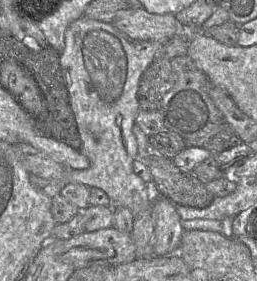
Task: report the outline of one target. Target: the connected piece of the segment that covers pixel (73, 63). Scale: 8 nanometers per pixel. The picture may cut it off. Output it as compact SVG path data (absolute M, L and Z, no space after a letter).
M84 16L75 20L69 25L69 27L67 28L65 32L65 47L61 54L60 63L64 71L64 77L66 79L66 85L69 91L72 109L75 114L76 123L77 123L79 135L81 138L81 148L79 152L83 154L85 157L87 157L90 163L90 166L89 168L84 169L84 170L67 170L62 176L62 178L58 180L46 180L36 175L30 174L29 179L33 187L44 191L46 194L48 194L52 198L54 195L58 194L64 186L68 184L71 184L71 183L82 184L82 185L87 186L88 188L98 188L104 191L110 199L110 206L112 208L115 208L115 207L128 208L133 214L133 219L135 216L139 215L141 212L150 210L150 208L152 207L153 201L155 200L155 194L152 192L151 187L147 185L146 183L144 183L143 180L139 178L133 172L133 162L138 158L138 150L137 150L136 139L135 139L132 129L135 123L136 116L138 112L140 111L140 106L137 99L137 91L138 91L140 78L142 74L144 73L144 71L146 70L146 68L158 57L159 51L161 50L161 47L164 45L164 43L165 42L134 40L130 38L129 36L127 36L126 34L118 31L112 24L96 21L93 19L86 18Z

